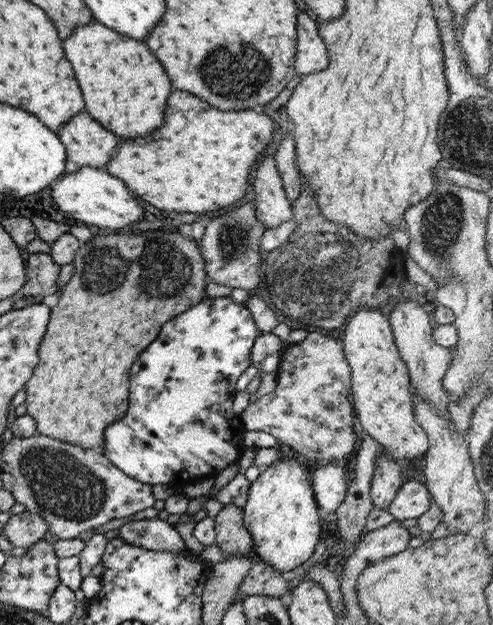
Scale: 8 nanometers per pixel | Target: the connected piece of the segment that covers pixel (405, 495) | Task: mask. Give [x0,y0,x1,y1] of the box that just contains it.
[385,480,432,520]

